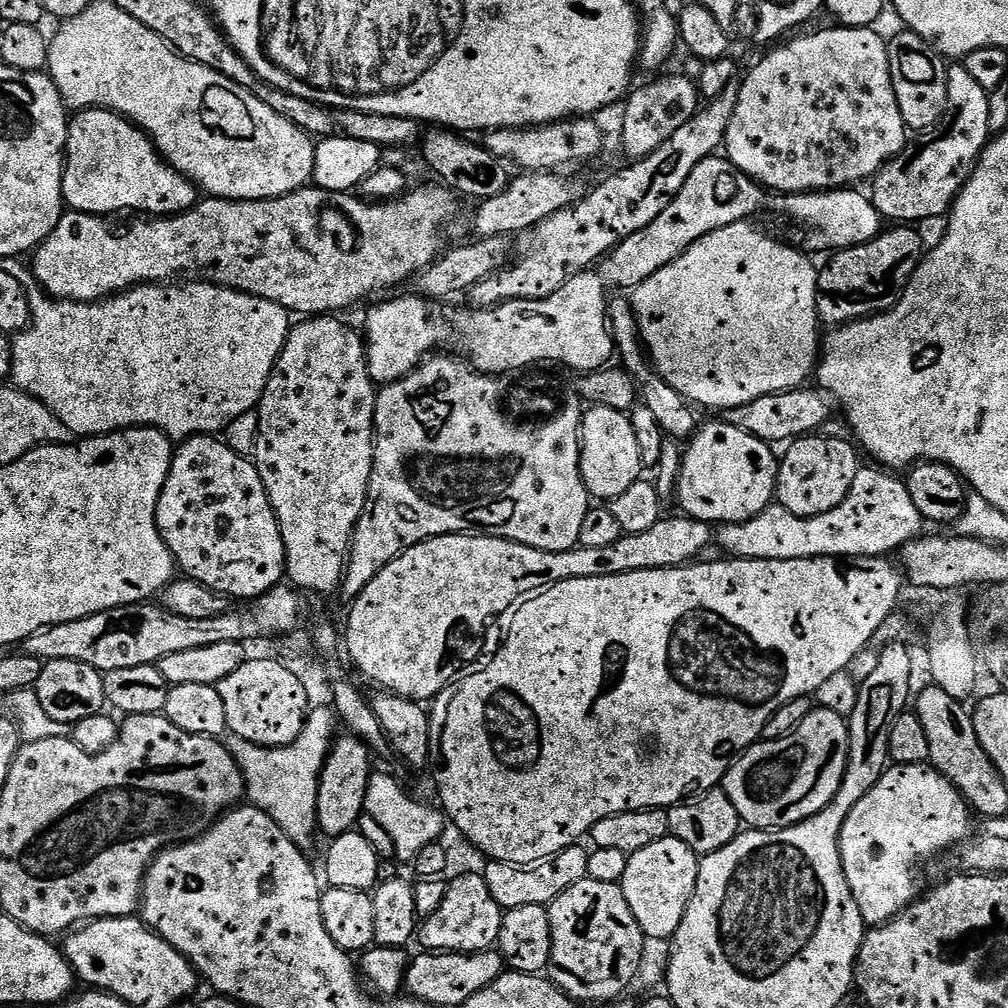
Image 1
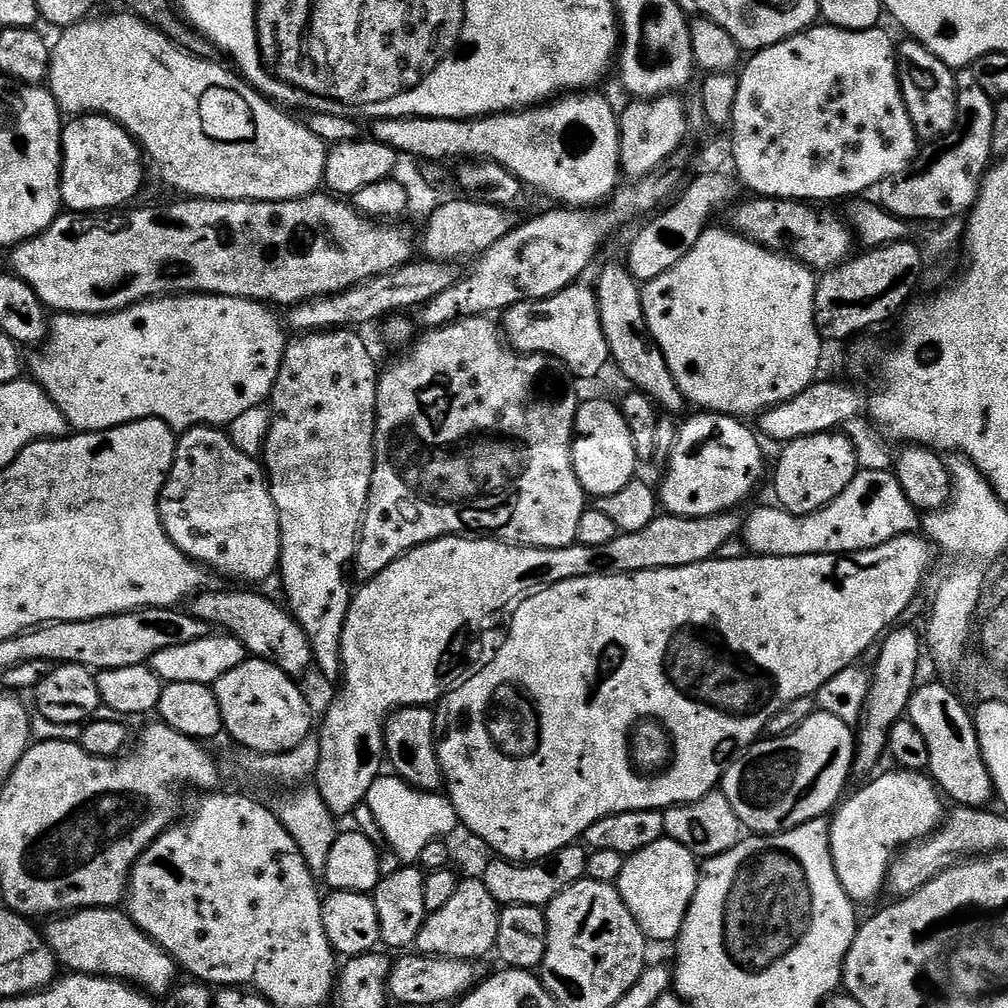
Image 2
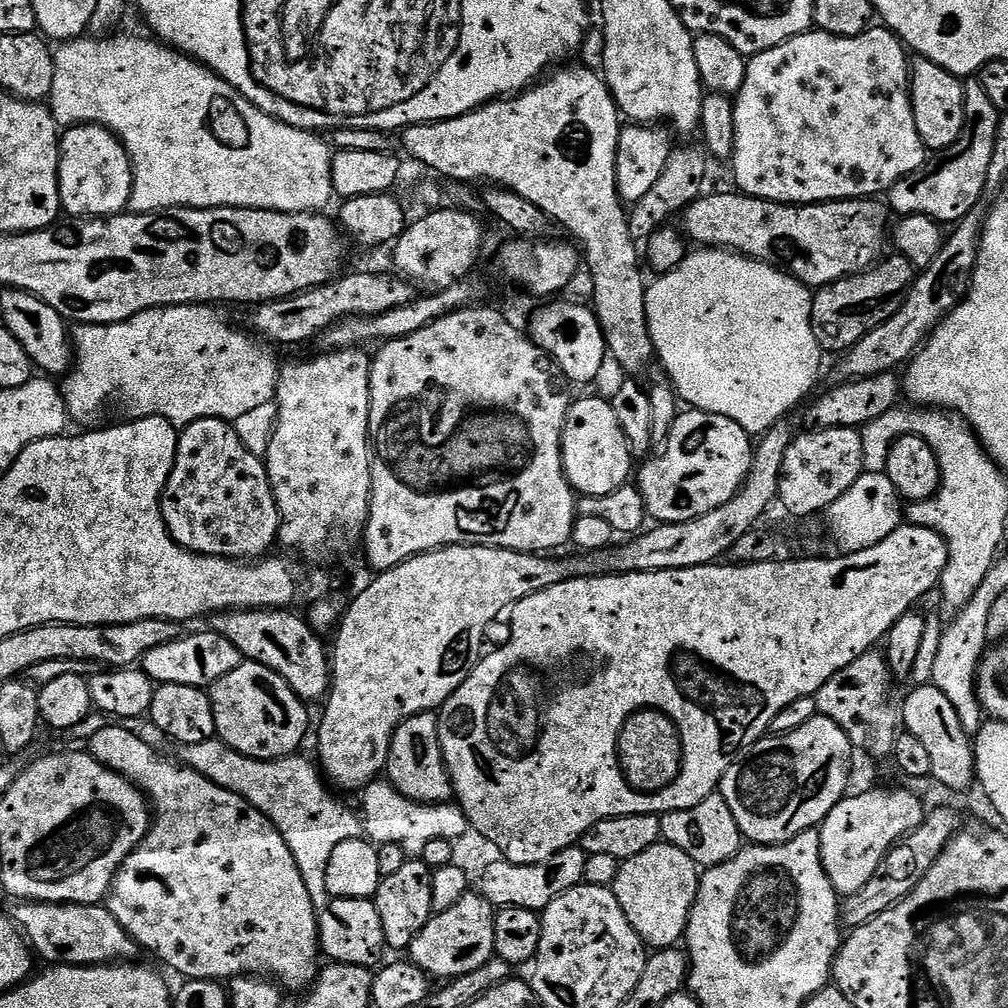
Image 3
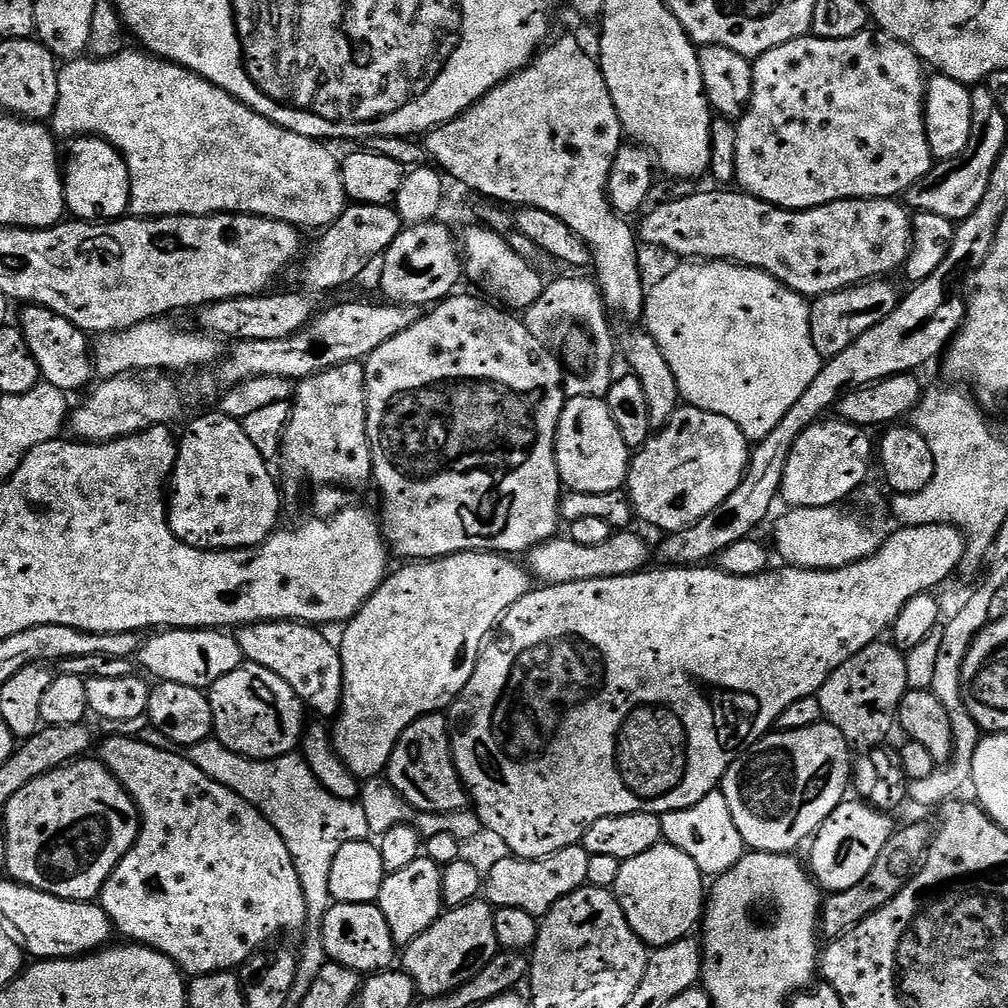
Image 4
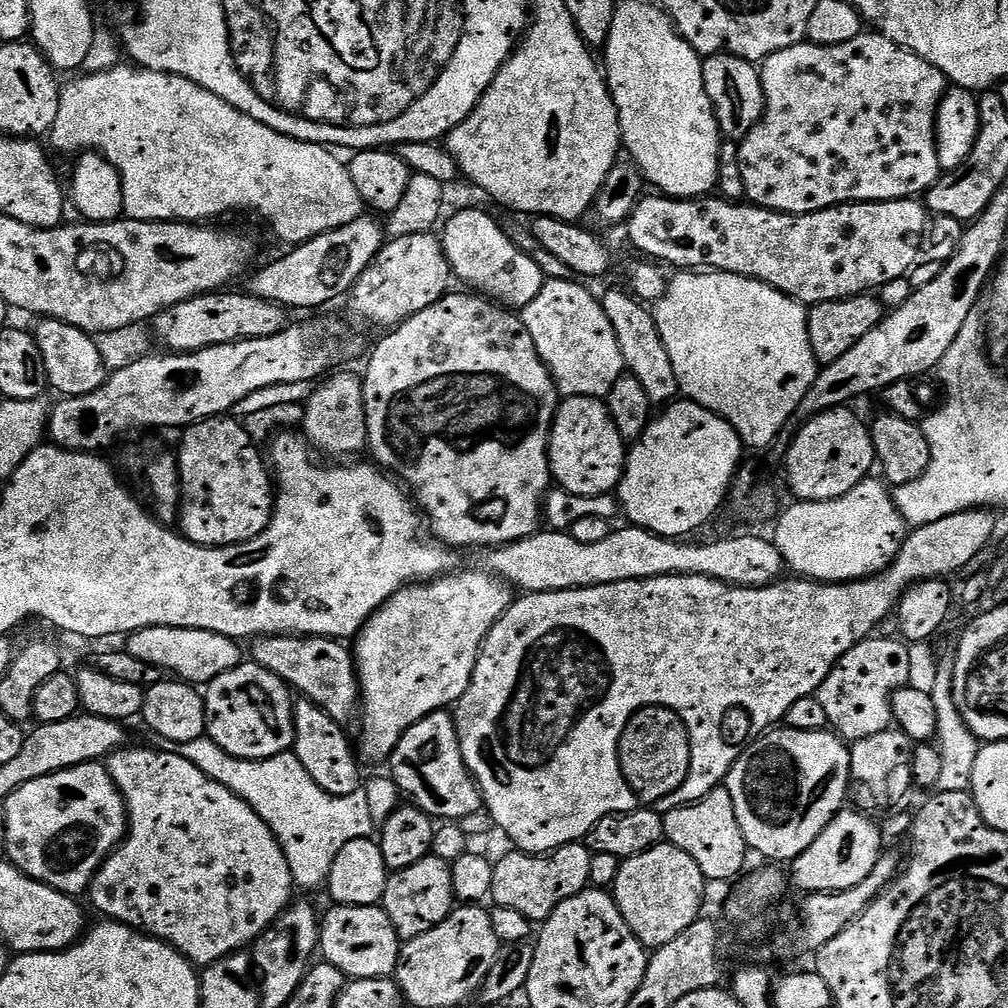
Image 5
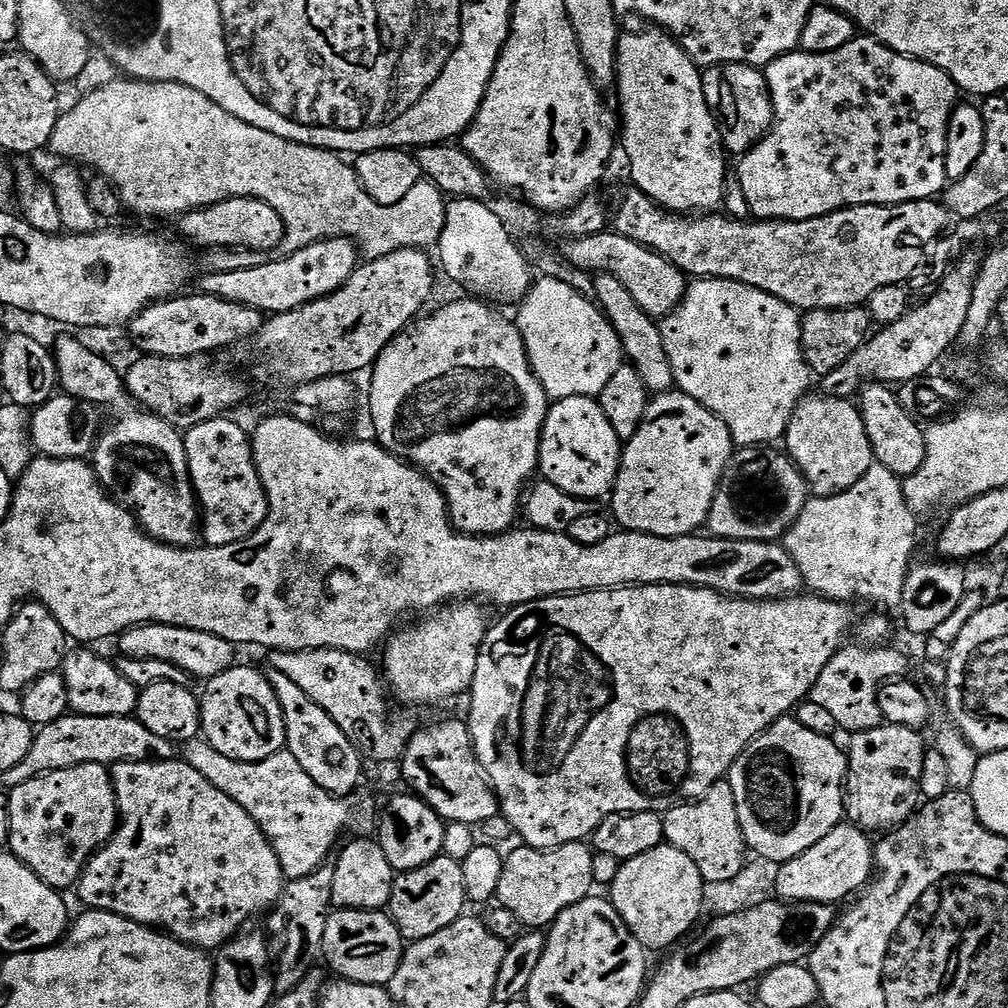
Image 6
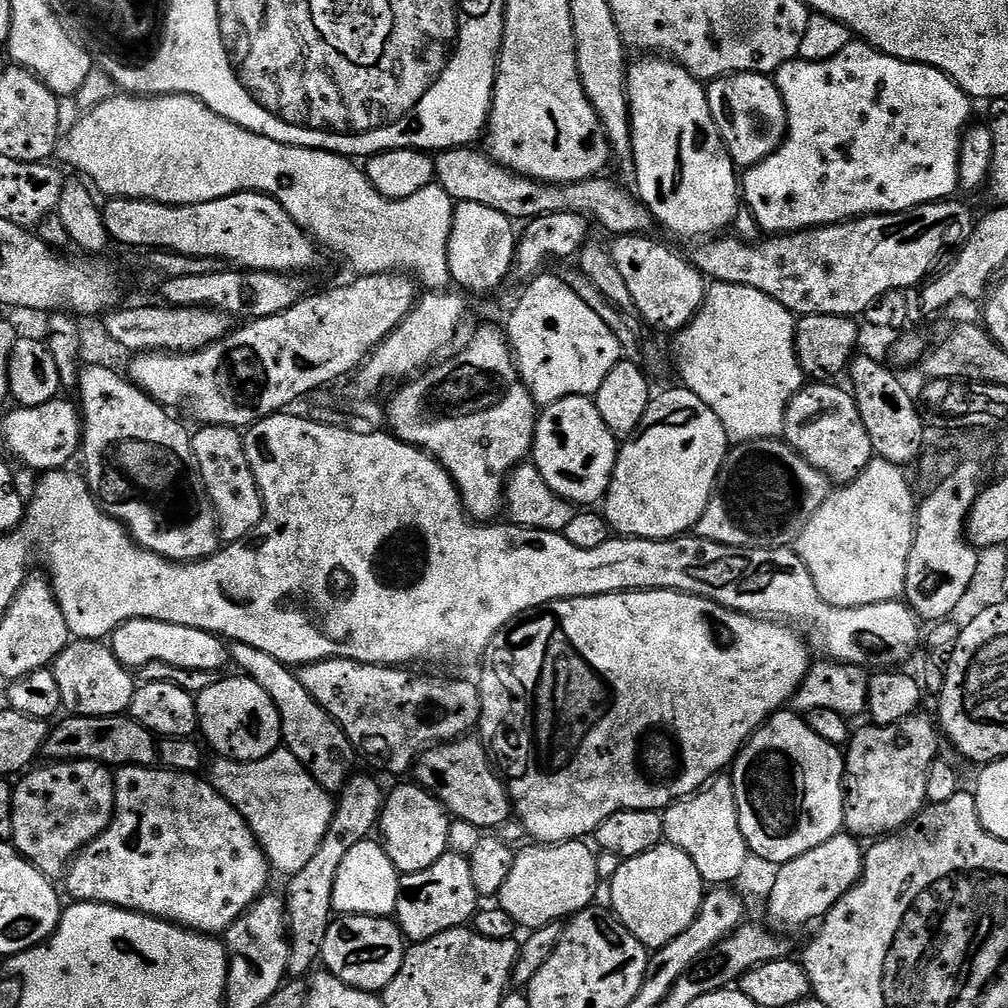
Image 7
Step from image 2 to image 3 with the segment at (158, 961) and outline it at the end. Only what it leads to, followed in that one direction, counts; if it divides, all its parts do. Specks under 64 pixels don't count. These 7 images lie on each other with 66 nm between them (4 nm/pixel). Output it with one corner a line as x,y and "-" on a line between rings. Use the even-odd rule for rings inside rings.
20,902
10,912
11,919
26,937
33,953
49,965
57,964
110,964
132,962
137,959
138,945
100,904
37,904

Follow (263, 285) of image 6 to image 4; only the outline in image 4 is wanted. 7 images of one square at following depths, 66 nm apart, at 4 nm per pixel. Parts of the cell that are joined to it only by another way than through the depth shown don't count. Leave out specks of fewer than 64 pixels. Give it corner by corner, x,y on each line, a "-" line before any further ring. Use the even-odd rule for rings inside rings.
349,203
344,213
334,223
329,224
324,236
312,248
312,253
303,261
304,269
300,280
309,293
332,292
335,288
344,288
352,284
372,263
384,255
384,251
398,238
402,231
402,221
395,207
387,204

